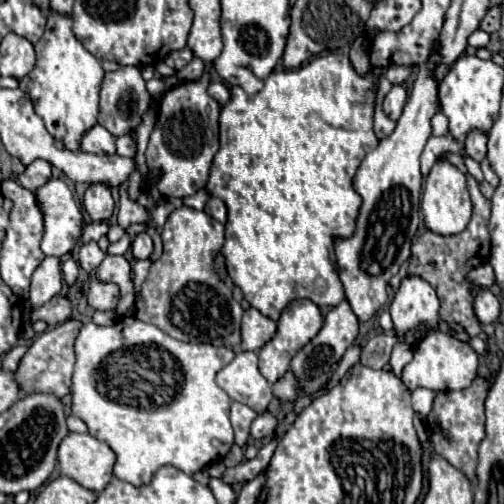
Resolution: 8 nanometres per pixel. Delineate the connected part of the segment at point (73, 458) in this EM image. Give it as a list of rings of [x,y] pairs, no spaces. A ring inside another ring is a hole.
[[[82,433],[64,437],[58,449],[60,473],[78,485],[100,493],[114,477],[116,453],[108,443]]]

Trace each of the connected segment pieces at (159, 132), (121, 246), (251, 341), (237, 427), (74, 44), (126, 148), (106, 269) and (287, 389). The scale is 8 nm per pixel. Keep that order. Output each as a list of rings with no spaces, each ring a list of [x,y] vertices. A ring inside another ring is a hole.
[[[212,63],[204,67],[200,79],[178,83],[174,89],[166,93],[166,97],[160,103],[160,115],[150,135],[146,159],[150,169],[156,167],[164,169],[164,175],[158,183],[158,191],[162,197],[184,199],[188,195],[194,195],[208,183],[212,159],[218,153],[218,131],[220,131],[218,119],[222,111],[222,105],[208,95],[210,83],[212,83]]]
[[[124,233],[124,237],[122,237],[118,243],[110,243],[110,245],[108,245],[106,253],[108,253],[108,255],[120,255],[120,253],[126,253],[126,249],[130,247],[130,243],[132,243],[132,235],[130,235],[130,233]]]
[[[250,307],[242,319],[242,349],[260,351],[276,335],[276,323],[264,317],[258,309]]]
[[[232,403],[232,409],[230,409],[230,421],[232,421],[232,427],[234,427],[234,443],[238,447],[244,447],[248,437],[250,437],[250,425],[252,421],[256,419],[256,413],[248,407],[248,405],[242,405],[242,403]]]
[[[48,13],[48,23],[42,39],[34,45],[36,67],[20,81],[34,103],[34,111],[44,119],[48,133],[64,143],[68,151],[80,151],[82,137],[96,125],[98,91],[104,77],[100,61],[84,49],[72,33],[72,19],[58,13]]]
[[[128,135],[128,137],[118,137],[116,139],[116,147],[118,147],[118,155],[122,157],[136,157],[136,137]]]
[[[106,257],[96,269],[96,279],[102,283],[114,283],[120,287],[120,305],[118,313],[122,313],[122,305],[130,305],[134,301],[132,287],[132,267],[124,257]]]
[[[286,373],[276,385],[274,385],[274,393],[282,399],[282,401],[290,401],[296,397],[296,379],[292,377],[292,373]]]

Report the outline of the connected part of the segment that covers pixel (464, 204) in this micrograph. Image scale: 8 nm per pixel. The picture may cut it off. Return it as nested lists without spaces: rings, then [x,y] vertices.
[[[442,157],[434,163],[434,167],[430,169],[430,173],[424,181],[422,215],[424,215],[426,227],[434,233],[440,233],[440,235],[456,235],[456,233],[464,231],[470,221],[472,203],[470,203],[466,175],[456,165],[452,165],[446,157]]]

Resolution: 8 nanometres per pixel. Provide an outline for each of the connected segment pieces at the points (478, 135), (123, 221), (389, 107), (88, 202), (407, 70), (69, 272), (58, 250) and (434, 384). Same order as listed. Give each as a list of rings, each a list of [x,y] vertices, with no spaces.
[[[470,131],[464,145],[466,145],[466,155],[470,155],[476,161],[482,161],[486,155],[486,141],[488,141],[488,133],[486,131]]]
[[[124,183],[120,187],[120,211],[118,211],[118,217],[116,217],[118,219],[118,225],[124,231],[130,227],[132,221],[146,221],[146,217],[148,217],[148,211],[142,205],[138,205],[136,201],[132,201],[128,197],[126,187],[128,187],[128,183]]]
[[[394,85],[384,99],[384,113],[396,121],[402,115],[402,109],[406,105],[406,97],[408,97],[406,89],[402,85]]]
[[[90,185],[82,203],[88,217],[96,223],[110,221],[114,215],[114,199],[106,185]]]
[[[390,65],[386,71],[386,77],[390,83],[404,83],[412,75],[414,65]]]
[[[74,259],[66,261],[66,263],[62,265],[62,273],[64,273],[66,283],[68,283],[68,285],[74,285],[76,279],[78,279],[78,265],[76,265],[76,261],[74,261]]]
[[[50,179],[46,185],[38,187],[36,191],[36,203],[42,211],[44,217],[44,237],[42,237],[42,253],[48,257],[62,257],[64,253],[74,251],[80,235],[82,235],[82,227],[84,227],[84,213],[82,209],[76,205],[72,191],[68,189],[68,185],[62,179]]]
[[[436,331],[424,337],[418,347],[414,349],[414,359],[404,367],[402,381],[404,385],[414,391],[418,387],[426,387],[432,391],[458,391],[472,385],[478,375],[478,353],[464,341],[458,341],[442,331]]]

